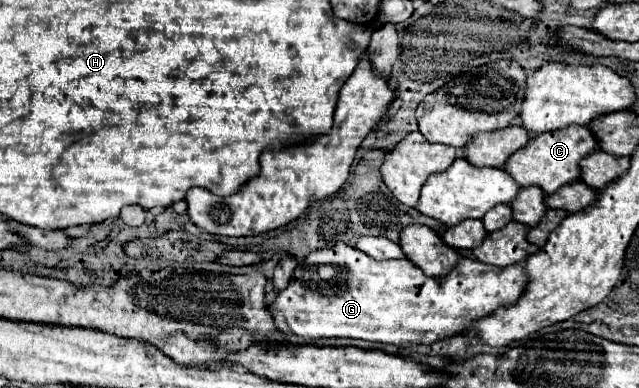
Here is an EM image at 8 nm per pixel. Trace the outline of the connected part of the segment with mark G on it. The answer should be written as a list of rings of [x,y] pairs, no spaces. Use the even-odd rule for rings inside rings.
[[[336,243],[330,249],[312,251],[296,269],[294,275],[282,291],[276,293],[274,303],[268,307],[270,313],[282,313],[288,327],[294,335],[316,341],[316,339],[332,339],[332,337],[352,337],[364,341],[376,341],[384,345],[396,347],[412,347],[418,343],[434,343],[446,339],[456,333],[464,333],[474,319],[480,315],[488,315],[500,305],[514,303],[526,287],[526,275],[522,265],[510,267],[494,267],[472,259],[462,259],[448,275],[444,277],[426,277],[420,267],[416,267],[408,259],[394,259],[394,261],[376,261],[362,253],[356,247],[346,243]],[[320,265],[328,265],[334,269],[330,279],[322,279],[318,273]]]

